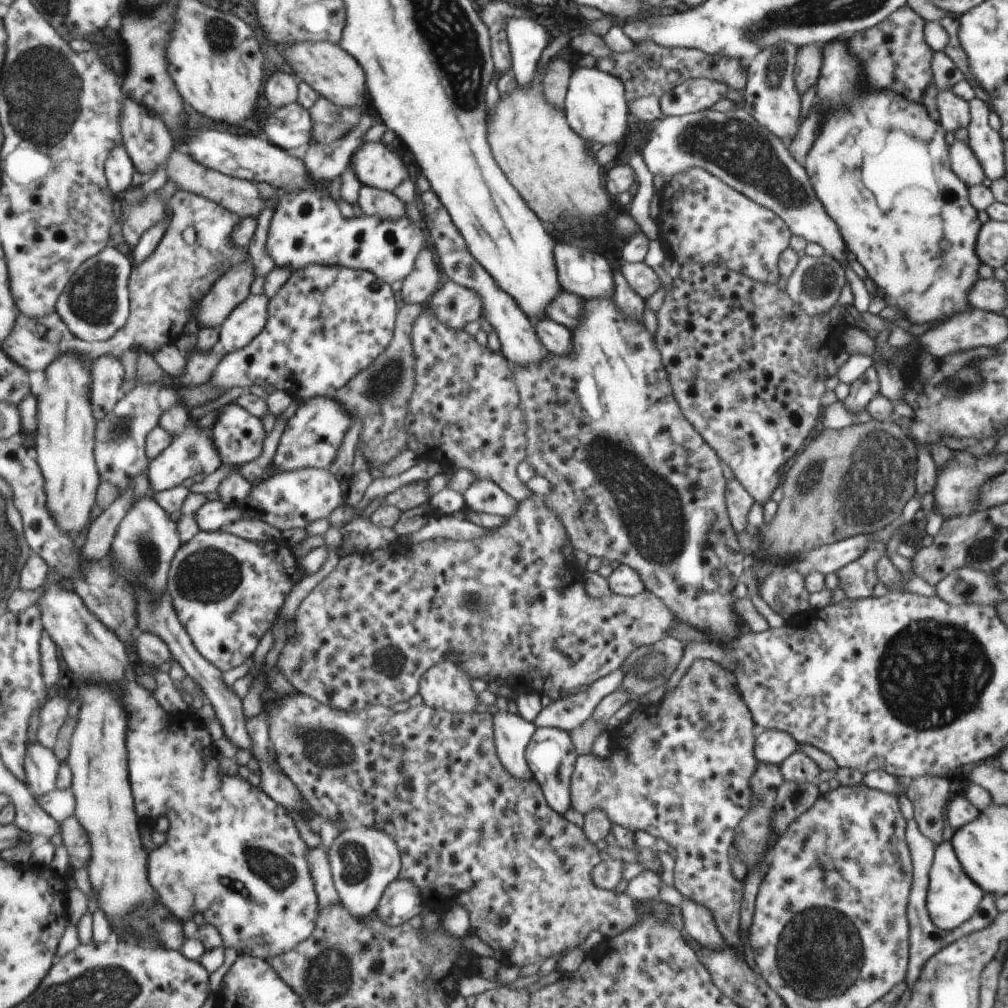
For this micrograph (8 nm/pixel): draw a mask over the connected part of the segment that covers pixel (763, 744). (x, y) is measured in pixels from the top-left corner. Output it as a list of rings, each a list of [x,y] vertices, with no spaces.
[[[759,730],[756,738],[756,757],[760,762],[779,765],[799,748],[791,734],[784,730]]]

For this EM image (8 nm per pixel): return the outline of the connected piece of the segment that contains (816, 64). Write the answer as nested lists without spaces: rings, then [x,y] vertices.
[[[822,45],[802,46],[797,54],[796,86],[803,95],[810,86],[815,86],[821,77],[823,59]]]

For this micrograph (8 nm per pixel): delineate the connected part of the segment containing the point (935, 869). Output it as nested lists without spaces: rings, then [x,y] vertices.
[[[950,841],[940,842],[938,846],[935,846],[934,858],[929,870],[929,887],[926,897],[926,908],[932,923],[944,931],[958,928],[960,924],[964,924],[966,920],[970,920],[974,916],[974,912],[978,910],[985,893],[966,873]]]

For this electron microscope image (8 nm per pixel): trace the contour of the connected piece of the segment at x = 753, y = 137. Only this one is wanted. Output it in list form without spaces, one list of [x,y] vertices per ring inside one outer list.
[[[742,108],[721,113],[708,109],[697,113],[664,117],[655,122],[650,140],[644,146],[641,155],[653,176],[670,179],[696,167],[709,171],[734,190],[741,191],[749,199],[761,203],[763,207],[769,207],[774,214],[785,219],[795,235],[802,236],[808,242],[816,242],[822,246],[826,255],[830,255],[842,266],[849,265],[849,251],[846,249],[838,225],[828,216],[823,204],[816,198],[805,167],[796,162],[787,142],[774,136],[770,130],[766,130],[766,127],[762,126],[749,111]]]

